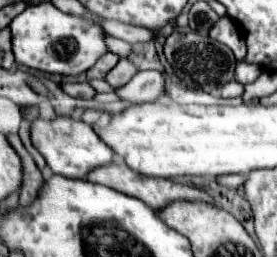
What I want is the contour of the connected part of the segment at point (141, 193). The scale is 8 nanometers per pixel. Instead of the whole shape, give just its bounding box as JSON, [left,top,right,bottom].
[88,161,214,211]

